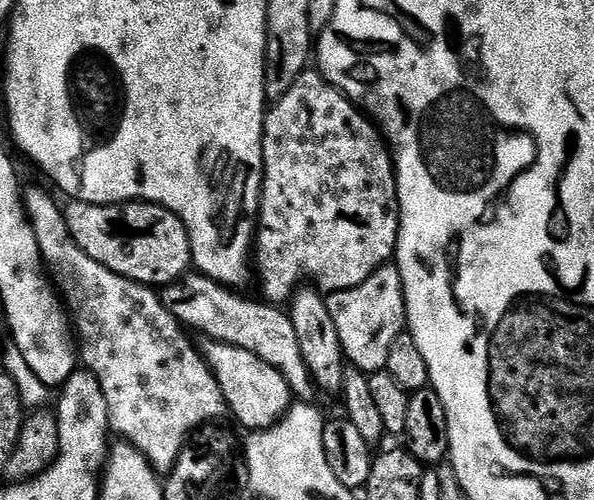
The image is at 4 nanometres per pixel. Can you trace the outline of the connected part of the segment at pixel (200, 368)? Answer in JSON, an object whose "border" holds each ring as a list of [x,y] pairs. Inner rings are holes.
{"border":[[[26,186],[23,191],[25,212],[31,229],[35,229],[35,241],[39,241],[41,262],[75,328],[79,340],[79,359],[84,370],[90,371],[107,397],[109,426],[114,436],[130,443],[158,473],[167,473],[175,465],[187,440],[202,425],[212,424],[226,414],[225,398],[219,381],[214,377],[209,362],[200,350],[193,348],[186,328],[161,304],[160,294],[154,288],[136,283],[119,273],[111,273],[99,261],[91,261],[71,237],[67,229],[62,204],[53,200],[52,190]]]}

